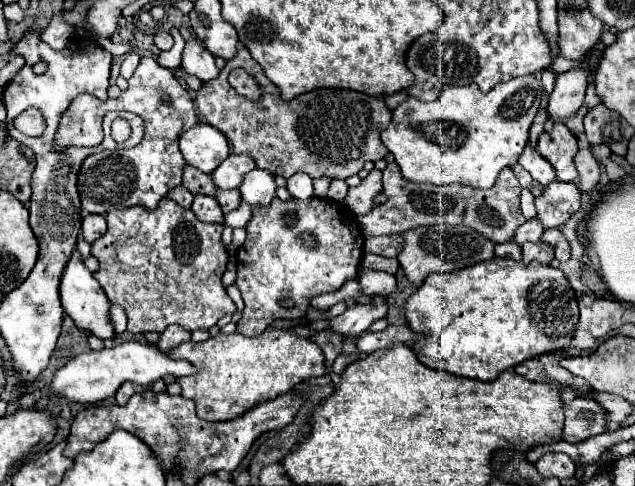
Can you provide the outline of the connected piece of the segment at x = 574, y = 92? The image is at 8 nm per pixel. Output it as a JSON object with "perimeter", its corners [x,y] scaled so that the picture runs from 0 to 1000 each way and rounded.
{"perimeter":[[[935,107],[917,123],[913,140],[901,140],[901,144],[876,156],[872,189],[866,193],[866,210],[863,210],[863,230],[872,251],[891,247],[894,239],[907,235],[907,226],[917,218],[920,189],[929,169],[926,132],[932,123],[935,123]]]}

